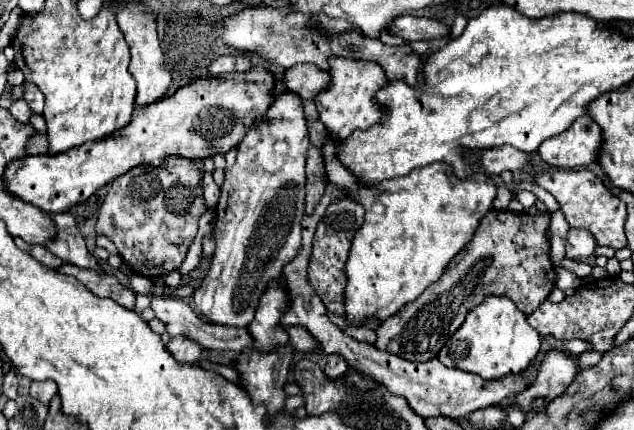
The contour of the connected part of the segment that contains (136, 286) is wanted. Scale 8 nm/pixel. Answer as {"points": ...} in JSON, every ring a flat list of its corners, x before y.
{"points":[[136,273,128,275,128,285,136,295,150,295,154,287,150,279,144,279,144,275,136,275]]}

